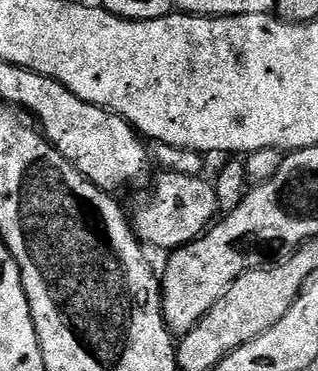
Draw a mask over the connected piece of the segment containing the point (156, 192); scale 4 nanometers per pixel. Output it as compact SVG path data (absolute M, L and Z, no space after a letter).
M165 171L159 174L150 194L139 203L138 210L132 213L132 224L139 241L147 246L155 245L158 249L173 251L202 236L215 224L220 210L213 184L205 176L193 177Z

